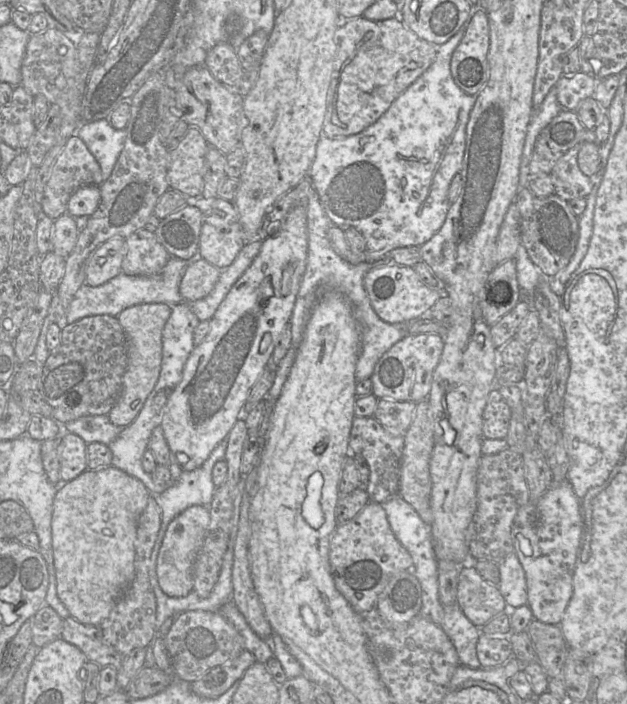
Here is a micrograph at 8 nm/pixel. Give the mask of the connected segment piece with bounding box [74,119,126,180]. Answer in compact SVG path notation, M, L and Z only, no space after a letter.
M107 119L82 122L74 133L97 160L103 180L110 177L126 141L126 129L115 129Z

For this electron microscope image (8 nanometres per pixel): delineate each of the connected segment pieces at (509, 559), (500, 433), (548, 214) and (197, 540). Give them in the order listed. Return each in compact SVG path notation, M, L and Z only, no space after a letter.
M516 553L509 554L497 565L500 571L498 589L505 600L507 609L526 605L528 602L526 577Z
M498 388L488 395L483 412L483 437L485 439L505 439L508 435L512 410L503 399Z
M520 187L515 202L521 216L522 245L545 278L554 278L568 265L576 251L579 239L579 218L573 214L569 203L556 194L538 197L528 187Z
M194 505L184 510L169 523L156 560L157 580L166 595L184 597L193 590L193 567L203 546L210 521L209 508Z

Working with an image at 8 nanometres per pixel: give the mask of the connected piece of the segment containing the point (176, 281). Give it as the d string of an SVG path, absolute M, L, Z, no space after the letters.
M171 256L162 270L154 275L134 276L122 272L100 286L93 287L83 284L76 292L65 314L64 323L71 324L94 315L117 317L123 310L137 304L166 303L176 305L183 301L180 294L180 283L189 263L188 260Z

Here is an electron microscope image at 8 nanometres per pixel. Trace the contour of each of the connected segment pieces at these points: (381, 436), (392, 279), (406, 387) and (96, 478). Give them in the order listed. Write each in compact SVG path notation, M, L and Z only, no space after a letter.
M357 416L352 424L349 449L352 455L361 455L369 464L370 479L365 487L370 501L382 504L389 498L399 495L404 434L391 433L374 416Z
M411 266L371 268L364 276L364 286L377 315L391 324L405 324L429 311L446 291L429 288Z
M407 334L378 360L371 376L372 393L378 399L418 403L428 398L433 374L438 366L445 340L438 334Z
M112 464L97 469L87 468L76 478L57 487L51 520L56 590L70 616L78 622L99 625L133 581L137 522L150 495L139 479Z

